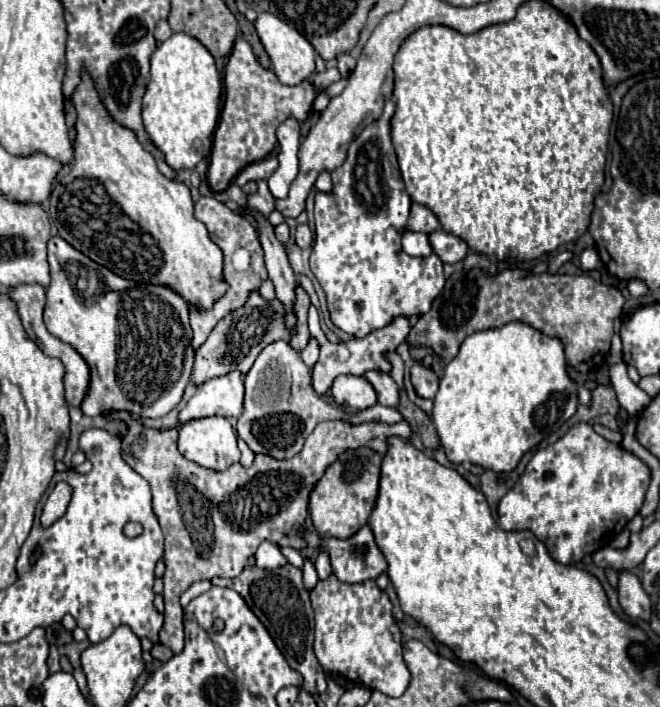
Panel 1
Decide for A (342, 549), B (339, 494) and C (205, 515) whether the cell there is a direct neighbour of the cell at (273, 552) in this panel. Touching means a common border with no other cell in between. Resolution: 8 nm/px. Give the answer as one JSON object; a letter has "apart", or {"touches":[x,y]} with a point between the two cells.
{"A":"apart","B":"apart","C":{"touches":[268,541]}}

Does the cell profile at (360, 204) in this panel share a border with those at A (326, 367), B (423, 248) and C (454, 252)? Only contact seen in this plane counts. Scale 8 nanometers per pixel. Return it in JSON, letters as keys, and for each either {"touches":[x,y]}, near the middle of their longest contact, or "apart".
{"A":{"touches":[382,327]},"B":{"touches":[407,253]},"C":{"touches":[439,258]}}

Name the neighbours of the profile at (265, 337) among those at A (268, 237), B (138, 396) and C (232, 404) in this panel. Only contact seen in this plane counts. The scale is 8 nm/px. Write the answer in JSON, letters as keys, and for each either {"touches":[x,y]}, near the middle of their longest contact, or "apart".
{"A":{"touches":[291,309]},"B":{"touches":[192,366]},"C":{"touches":[222,376]}}

